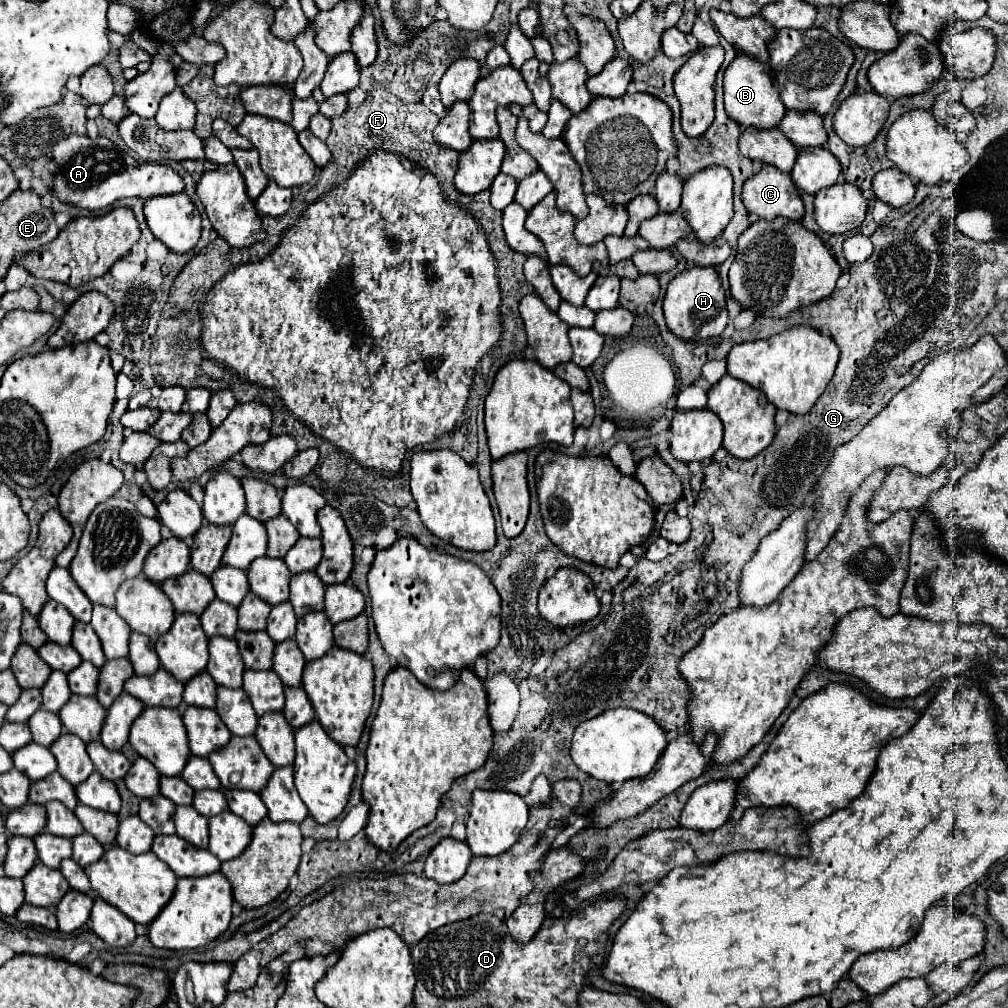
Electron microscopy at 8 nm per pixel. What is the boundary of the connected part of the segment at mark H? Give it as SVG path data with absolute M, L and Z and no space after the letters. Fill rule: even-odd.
M691 267L681 275L677 275L667 287L663 311L669 331L679 339L699 341L699 339L721 335L729 317L725 307L725 291L721 287L721 279L717 271L711 267Z

